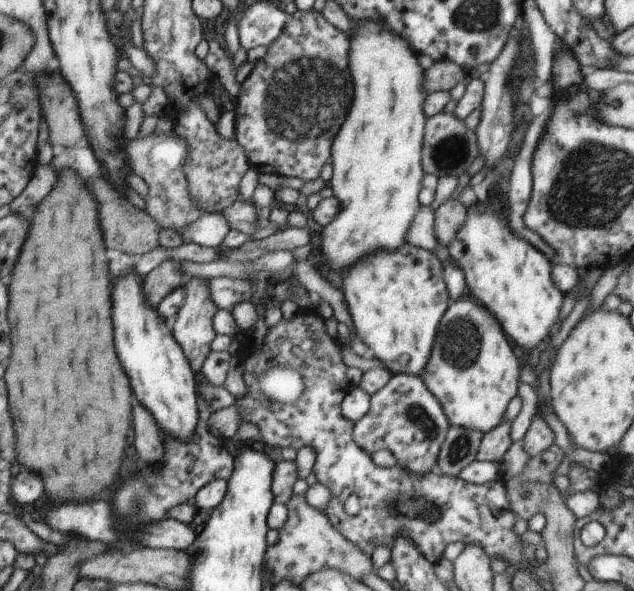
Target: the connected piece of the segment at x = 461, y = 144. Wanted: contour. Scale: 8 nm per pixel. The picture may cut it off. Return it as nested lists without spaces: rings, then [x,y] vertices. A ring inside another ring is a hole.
[[[438,113],[431,117],[424,133],[424,150],[422,165],[426,174],[436,175],[439,179],[445,176],[460,178],[468,172],[468,167],[478,157],[476,133],[464,125],[464,120],[454,117],[452,113]]]

